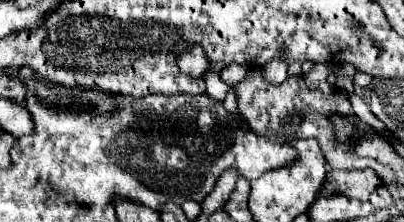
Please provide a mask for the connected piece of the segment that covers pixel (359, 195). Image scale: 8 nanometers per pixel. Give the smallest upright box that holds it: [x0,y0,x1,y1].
[320,169,380,201]

